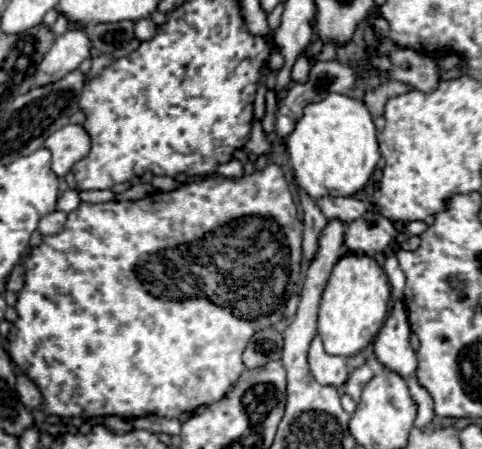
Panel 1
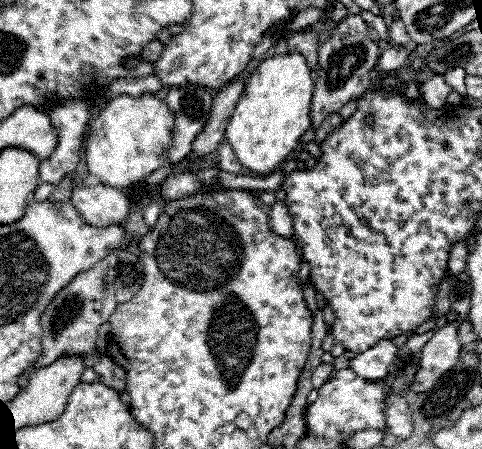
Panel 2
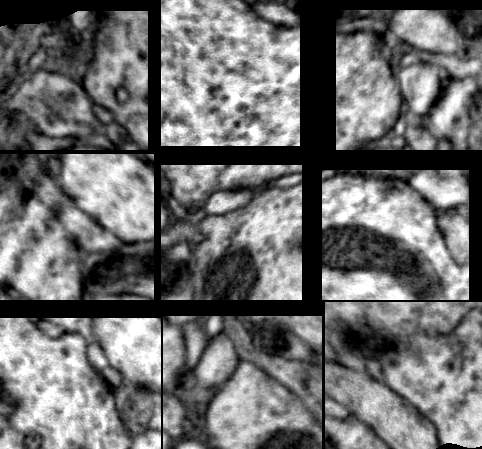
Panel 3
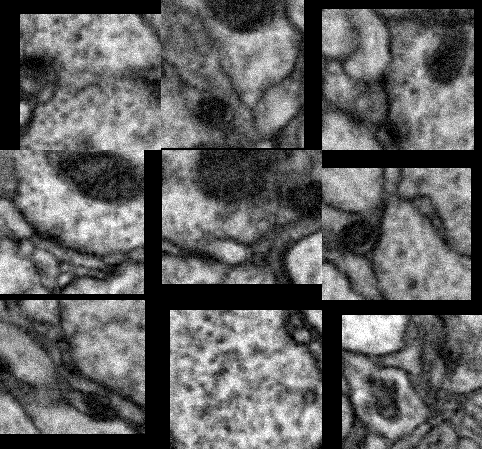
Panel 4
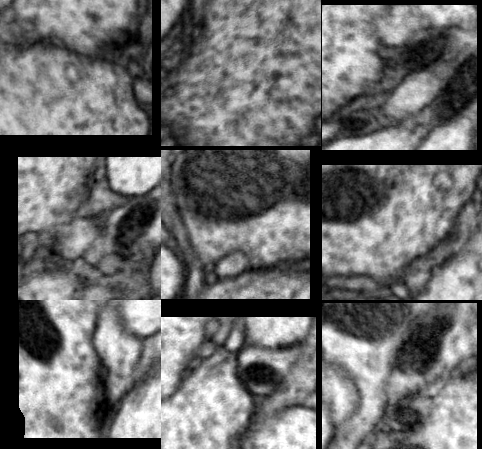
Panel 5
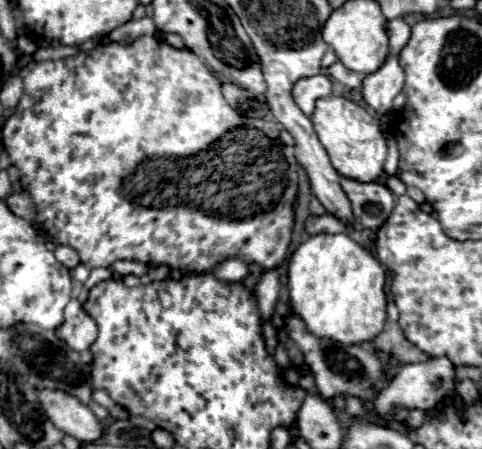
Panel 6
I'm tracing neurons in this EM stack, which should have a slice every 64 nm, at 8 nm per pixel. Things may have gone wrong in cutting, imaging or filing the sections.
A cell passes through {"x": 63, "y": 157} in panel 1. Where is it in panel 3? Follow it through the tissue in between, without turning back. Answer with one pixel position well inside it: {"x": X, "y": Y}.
{"x": 423, "y": 84}

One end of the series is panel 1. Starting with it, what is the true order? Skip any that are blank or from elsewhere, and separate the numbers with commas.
1, 6, 5, 2, 4, 3

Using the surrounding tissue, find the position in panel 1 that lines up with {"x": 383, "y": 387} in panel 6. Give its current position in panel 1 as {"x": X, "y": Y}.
{"x": 360, "y": 56}

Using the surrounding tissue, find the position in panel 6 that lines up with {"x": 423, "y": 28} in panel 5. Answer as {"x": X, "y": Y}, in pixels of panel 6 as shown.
{"x": 46, "y": 328}

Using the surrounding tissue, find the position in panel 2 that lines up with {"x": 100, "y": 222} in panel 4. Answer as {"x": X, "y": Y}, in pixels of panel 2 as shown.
{"x": 278, "y": 336}

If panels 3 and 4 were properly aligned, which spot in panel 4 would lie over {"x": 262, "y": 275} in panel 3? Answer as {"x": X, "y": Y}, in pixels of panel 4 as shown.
{"x": 196, "y": 156}

